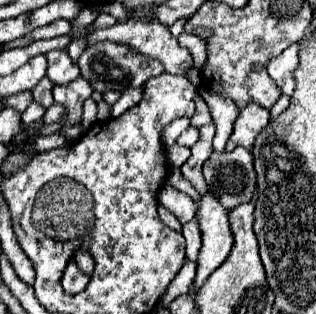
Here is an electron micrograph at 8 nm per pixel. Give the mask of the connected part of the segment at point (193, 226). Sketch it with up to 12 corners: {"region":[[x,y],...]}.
{"region":[[198,212],[182,234],[186,238],[186,256],[196,260],[202,236],[198,228]]}

